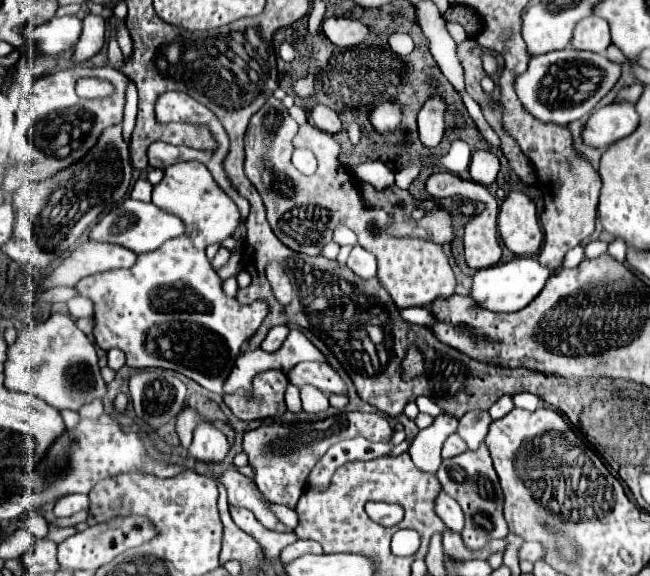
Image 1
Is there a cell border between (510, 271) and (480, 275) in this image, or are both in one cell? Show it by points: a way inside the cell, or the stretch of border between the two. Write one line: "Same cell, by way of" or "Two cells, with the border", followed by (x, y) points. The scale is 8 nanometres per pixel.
Same cell, by way of (495, 276)

